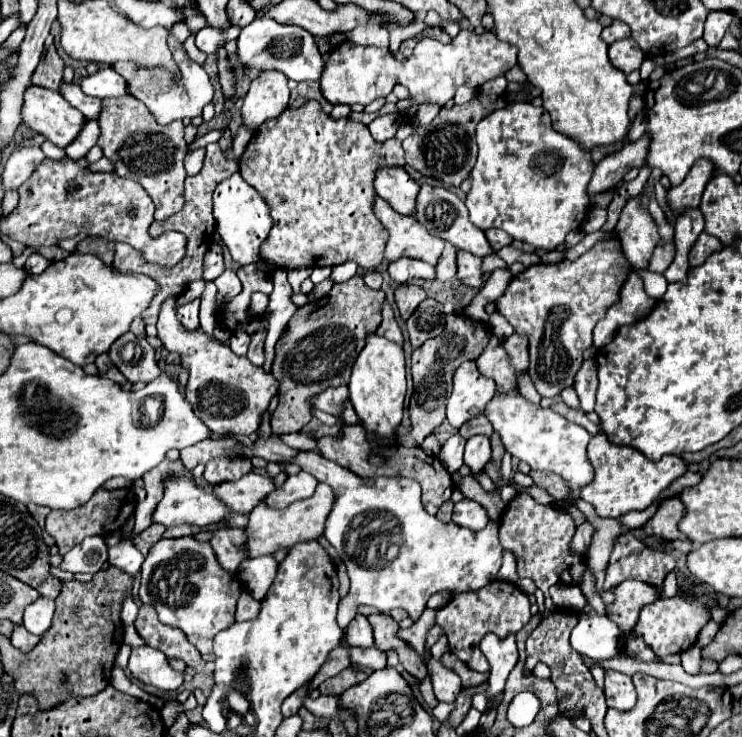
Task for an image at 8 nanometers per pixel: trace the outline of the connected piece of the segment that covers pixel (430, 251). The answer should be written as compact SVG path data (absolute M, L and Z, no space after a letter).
M376 197L374 211L376 211L376 217L390 233L386 253L384 253L388 261L410 257L410 259L426 261L430 265L438 263L444 249L442 239L438 239L436 235L430 235L430 231L426 231L426 227L422 227L422 223L418 223L414 217L396 213L380 197Z

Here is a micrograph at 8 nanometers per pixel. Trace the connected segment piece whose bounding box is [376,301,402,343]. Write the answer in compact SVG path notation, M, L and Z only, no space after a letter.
M384 301L384 305L382 305L382 323L380 323L376 333L390 339L390 341L394 341L394 343L402 343L402 331L400 331L400 327L396 323L394 309L390 307L388 301Z

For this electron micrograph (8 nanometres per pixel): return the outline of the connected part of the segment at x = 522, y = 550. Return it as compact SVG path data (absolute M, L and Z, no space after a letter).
M520 493L508 505L500 519L500 543L506 551L514 553L518 563L518 577L530 577L546 595L546 607L554 607L548 587L556 583L578 585L586 569L584 557L570 553L570 541L574 537L576 523L568 513L554 511L550 505L536 503L530 495Z

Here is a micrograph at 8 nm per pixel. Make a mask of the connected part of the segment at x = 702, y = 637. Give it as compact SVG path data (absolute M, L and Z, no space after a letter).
M708 621L704 627L702 627L702 631L700 631L700 635L698 635L698 647L706 647L706 645L710 645L712 643L712 639L714 639L714 635L718 633L718 623L716 621Z

